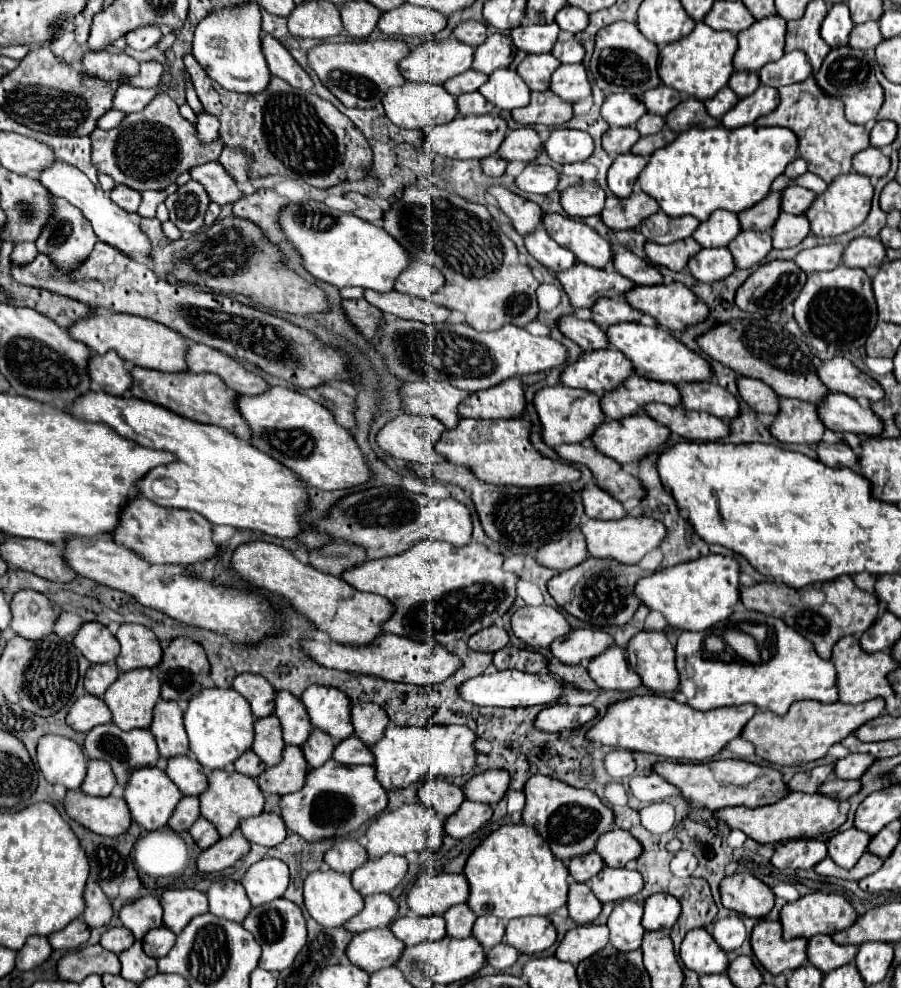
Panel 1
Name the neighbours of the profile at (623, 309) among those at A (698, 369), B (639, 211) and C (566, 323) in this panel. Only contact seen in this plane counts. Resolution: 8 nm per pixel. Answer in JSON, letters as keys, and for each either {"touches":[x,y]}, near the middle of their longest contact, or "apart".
{"A":{"touches":[622,322]},"B":"apart","C":{"touches":[597,324]}}

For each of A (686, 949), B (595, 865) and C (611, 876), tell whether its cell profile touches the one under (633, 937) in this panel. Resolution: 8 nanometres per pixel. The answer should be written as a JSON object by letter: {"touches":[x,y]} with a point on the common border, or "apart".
{"A":"apart","B":"apart","C":{"touches":[622,899]}}

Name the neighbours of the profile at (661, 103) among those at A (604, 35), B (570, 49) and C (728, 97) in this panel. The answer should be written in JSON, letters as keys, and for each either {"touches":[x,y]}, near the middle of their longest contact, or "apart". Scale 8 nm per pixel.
{"A":{"touches":[649,89]},"B":"apart","C":"apart"}

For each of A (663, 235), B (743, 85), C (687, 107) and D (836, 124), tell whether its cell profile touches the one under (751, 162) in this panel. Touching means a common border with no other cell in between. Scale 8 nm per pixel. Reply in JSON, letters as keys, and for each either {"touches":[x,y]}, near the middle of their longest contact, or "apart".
{"A":{"touches":[680,215]},"B":"apart","C":{"touches":[698,127]},"D":{"touches":[783,127]}}

